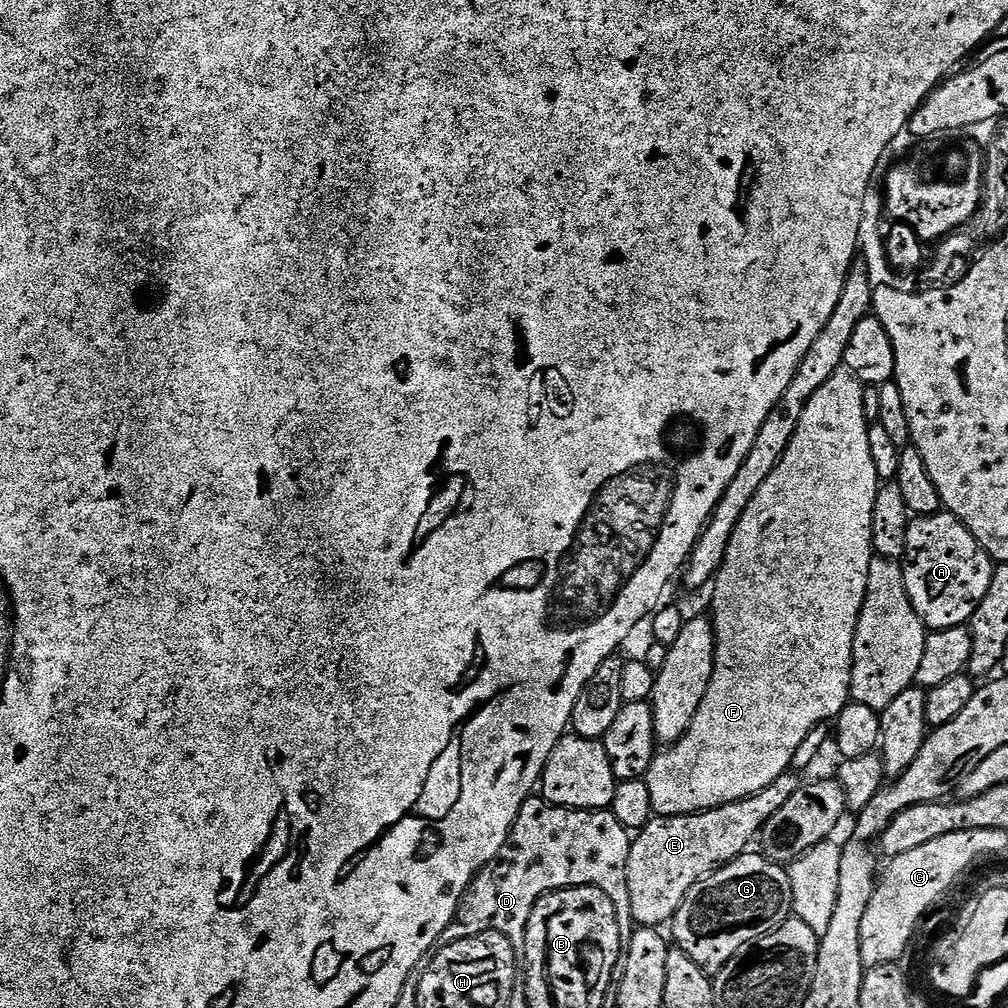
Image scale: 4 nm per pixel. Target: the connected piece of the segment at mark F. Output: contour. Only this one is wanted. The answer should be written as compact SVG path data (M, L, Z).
M841 370L828 379L826 386L822 386L822 390L818 390L818 394L810 398L810 402L806 402L806 410L802 410L802 422L798 422L798 430L794 430L794 438L790 438L790 446L786 446L782 462L778 462L770 478L766 478L766 482L758 486L758 494L750 498L742 518L738 518L738 526L734 526L730 534L724 560L710 584L710 589L712 588L710 619L716 632L716 669L710 678L706 698L702 698L702 706L698 706L698 714L694 714L694 722L690 722L684 737L667 750L652 757L646 779L652 810L656 816L686 816L693 812L720 808L723 804L733 804L748 796L757 796L764 788L770 786L770 782L774 782L792 768L794 752L805 741L807 734L819 724L835 721L840 711L850 703L854 634L862 602L866 598L866 578L870 574L870 562L874 558L872 550L874 498L882 483L874 466L874 458L870 458L868 437L870 422L862 410L864 389L865 385L851 372Z

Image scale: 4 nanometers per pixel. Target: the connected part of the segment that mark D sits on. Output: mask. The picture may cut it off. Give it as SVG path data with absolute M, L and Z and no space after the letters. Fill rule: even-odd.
M539 795L529 796L514 822L512 833L502 846L499 857L490 861L485 871L476 873L468 890L464 892L456 916L446 926L446 930L442 930L438 941L439 947L450 946L460 939L486 931L501 932L508 936L515 946L523 945L534 906L546 893L556 892L562 888L589 884L605 892L617 906L628 905L630 894L626 882L626 866L632 842L633 837L629 829L624 828L622 822L618 822L618 818L611 810L587 812L577 808L559 808L557 804L550 804Z

